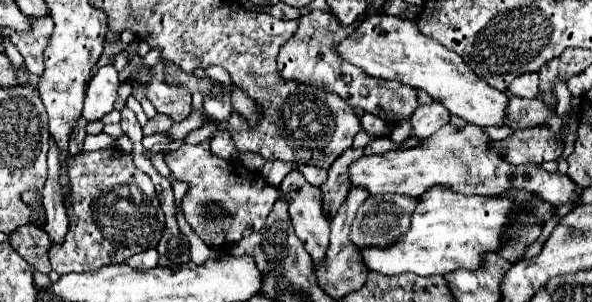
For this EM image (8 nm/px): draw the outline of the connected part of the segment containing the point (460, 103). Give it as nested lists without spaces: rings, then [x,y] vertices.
[[[368,16],[360,28],[344,38],[336,52],[350,64],[362,68],[368,76],[382,80],[398,80],[402,84],[426,90],[434,100],[442,102],[444,108],[476,126],[502,126],[506,122],[508,94],[488,86],[478,78],[468,64],[448,48],[440,46],[436,40],[420,34],[414,20],[404,20],[396,16]]]

